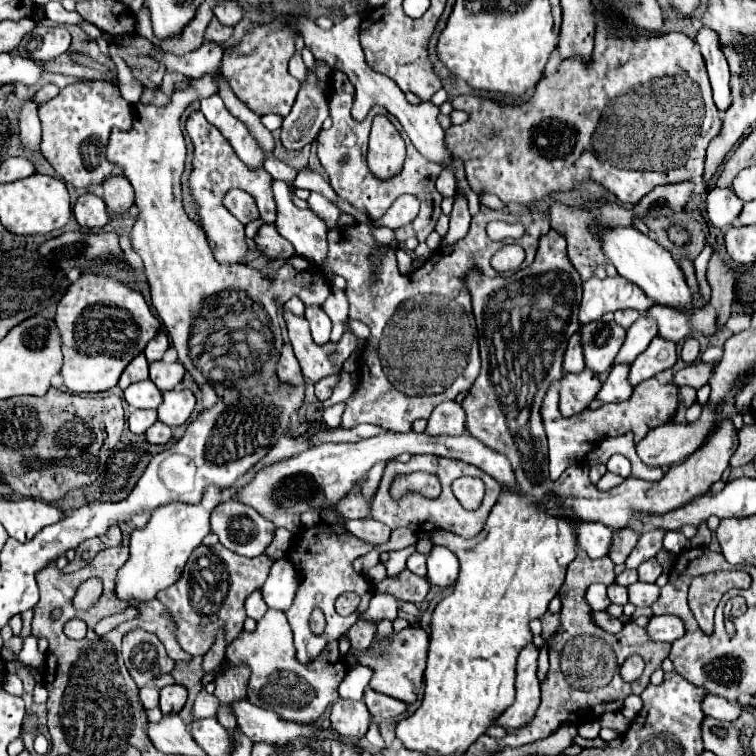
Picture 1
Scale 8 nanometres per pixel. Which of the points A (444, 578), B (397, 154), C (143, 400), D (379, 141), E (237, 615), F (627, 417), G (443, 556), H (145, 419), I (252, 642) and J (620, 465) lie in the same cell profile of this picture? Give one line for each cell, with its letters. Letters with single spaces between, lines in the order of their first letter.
A G
B D
C
E
F
H
I
J

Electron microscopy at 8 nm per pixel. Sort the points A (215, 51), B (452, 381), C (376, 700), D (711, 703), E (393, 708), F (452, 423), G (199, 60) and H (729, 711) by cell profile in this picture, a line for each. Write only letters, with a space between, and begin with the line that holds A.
A G
B
C E
D H
F

